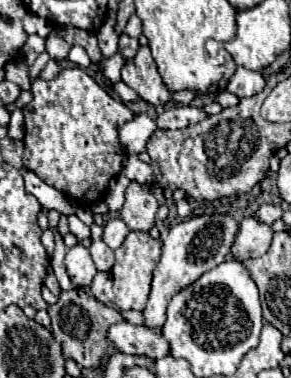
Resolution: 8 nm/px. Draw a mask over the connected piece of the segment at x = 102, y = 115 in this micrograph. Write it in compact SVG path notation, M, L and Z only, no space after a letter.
M65 68L51 82L37 78L31 92L33 100L23 106L23 166L53 188L73 196L77 204L91 206L105 196L109 180L121 172L125 150L119 144L117 130L119 124L133 118L133 112L121 100L113 100L81 68Z

